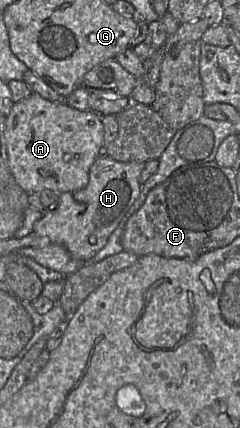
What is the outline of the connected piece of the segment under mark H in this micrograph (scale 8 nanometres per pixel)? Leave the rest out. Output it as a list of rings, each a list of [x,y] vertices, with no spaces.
[[[101,153],[90,167],[87,186],[76,192],[59,194],[58,207],[34,224],[33,233],[48,238],[52,243],[62,245],[76,260],[83,263],[91,261],[96,253],[107,244],[113,231],[139,197],[142,187],[139,177],[144,166],[145,163],[119,162]]]

